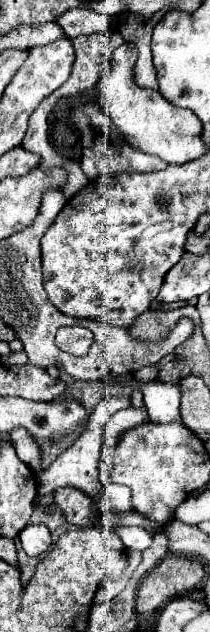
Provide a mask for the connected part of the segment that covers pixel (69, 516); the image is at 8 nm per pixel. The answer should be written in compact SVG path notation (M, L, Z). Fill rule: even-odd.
M55 488L51 492L55 496L55 506L63 512L67 524L75 526L93 526L97 520L97 510L93 500L75 488Z

